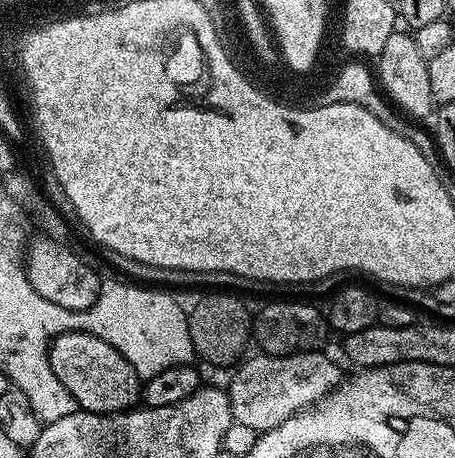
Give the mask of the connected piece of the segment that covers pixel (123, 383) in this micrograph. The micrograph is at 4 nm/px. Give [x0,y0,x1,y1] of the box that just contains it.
[48,333,142,413]

